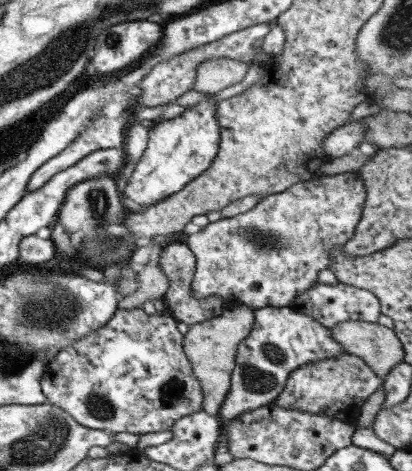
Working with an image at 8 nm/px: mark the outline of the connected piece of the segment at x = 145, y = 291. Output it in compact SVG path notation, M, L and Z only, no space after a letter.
M154 255L142 266L138 272L140 285L138 289L129 296L120 298L118 302L119 309L139 308L146 300L155 300L157 297L163 297L169 288L168 276L163 272L157 258Z

